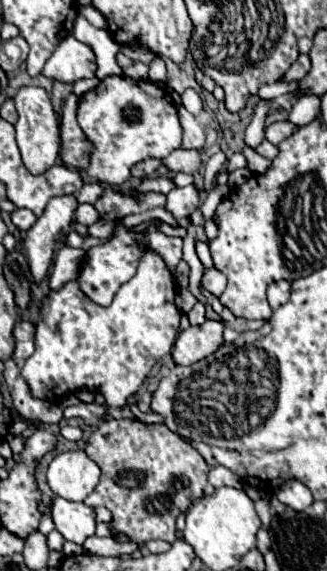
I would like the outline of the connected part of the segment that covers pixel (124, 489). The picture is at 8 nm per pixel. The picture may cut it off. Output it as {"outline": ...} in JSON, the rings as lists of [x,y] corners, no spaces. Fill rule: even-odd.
{"outline":[[[107,419],[101,421],[99,427],[91,433],[85,453],[101,467],[101,481],[95,487],[95,491],[83,501],[89,507],[107,507],[113,515],[111,521],[111,535],[123,533],[129,537],[129,541],[143,547],[147,541],[163,539],[173,543],[177,537],[175,519],[179,513],[187,511],[199,495],[207,489],[207,473],[209,465],[205,459],[177,433],[167,429],[165,425],[145,425],[139,419]]]}

